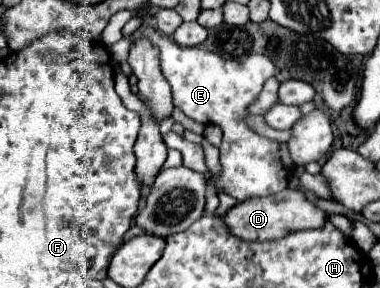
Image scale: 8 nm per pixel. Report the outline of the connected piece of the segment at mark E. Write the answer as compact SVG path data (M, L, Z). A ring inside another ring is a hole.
M141 25L131 35L131 43L137 43L137 39L149 39L153 47L157 47L161 73L171 85L173 105L179 107L193 121L199 121L203 125L215 123L221 127L223 171L215 185L237 201L283 191L289 183L287 177L291 177L295 171L295 163L289 155L287 143L277 143L273 139L261 137L245 123L245 117L249 117L249 105L259 97L265 81L275 73L275 65L271 63L271 59L265 55L249 55L243 61L223 59L221 55L199 47L179 47L171 37L147 25Z

